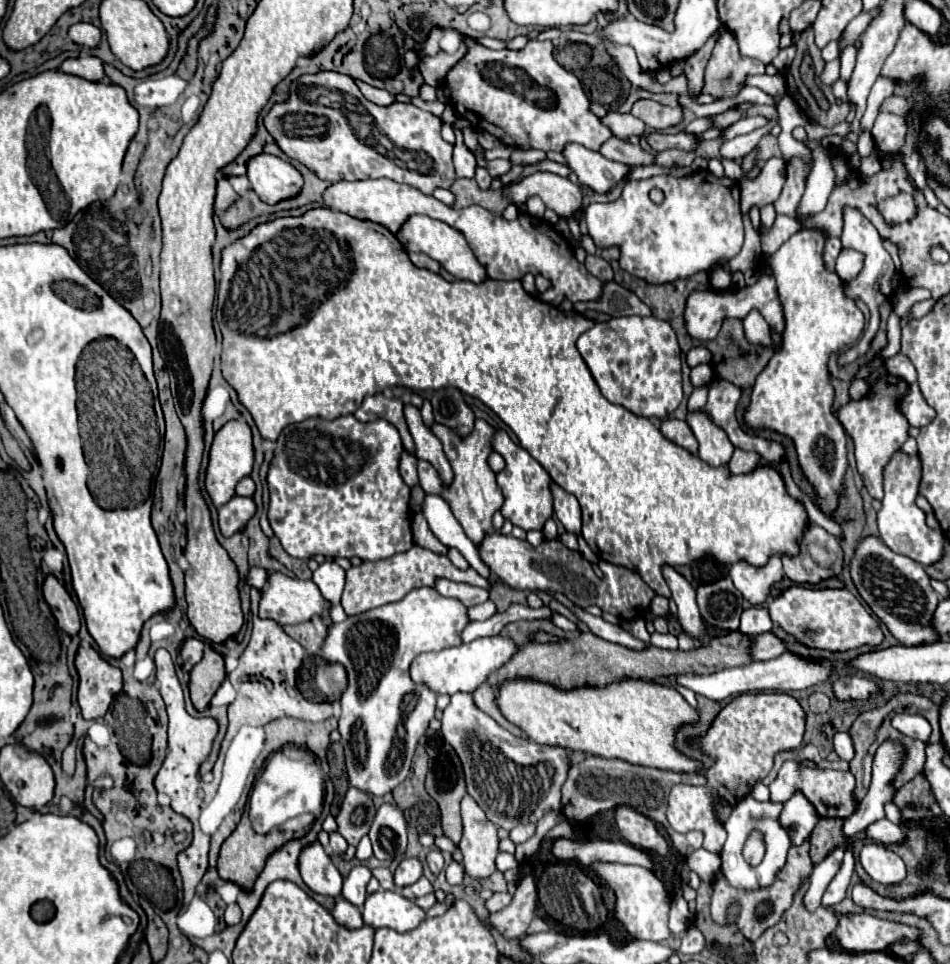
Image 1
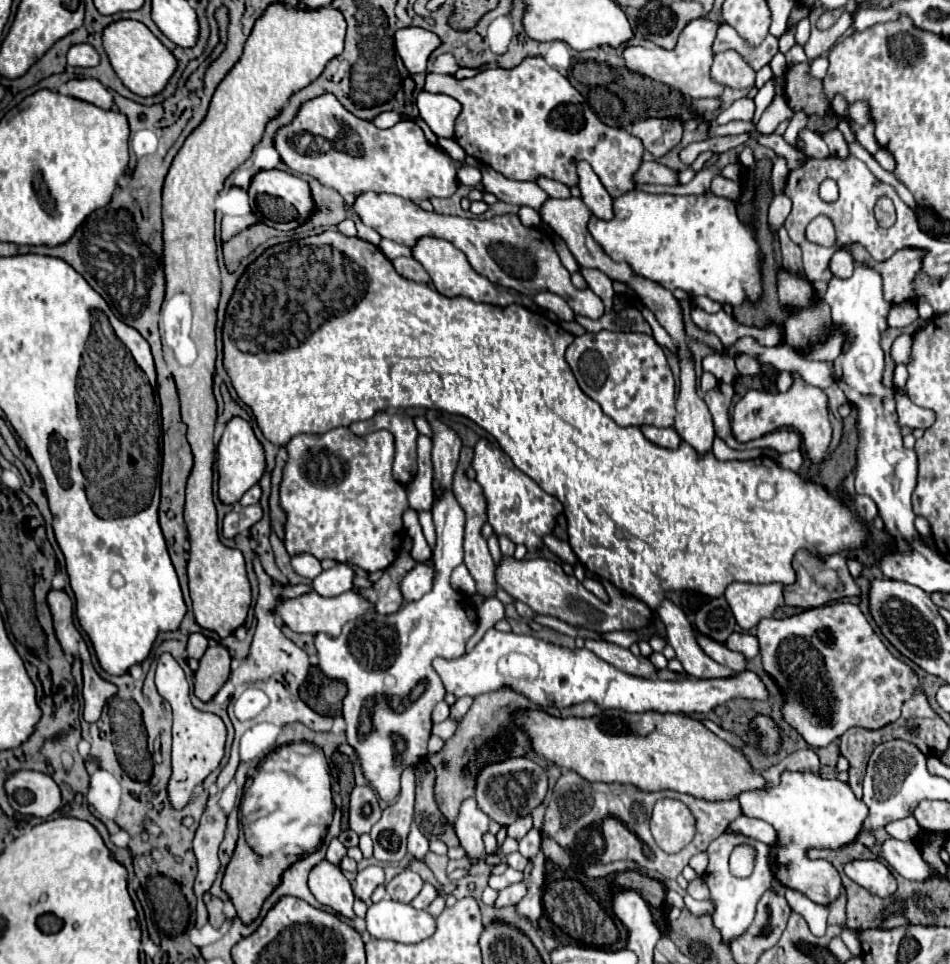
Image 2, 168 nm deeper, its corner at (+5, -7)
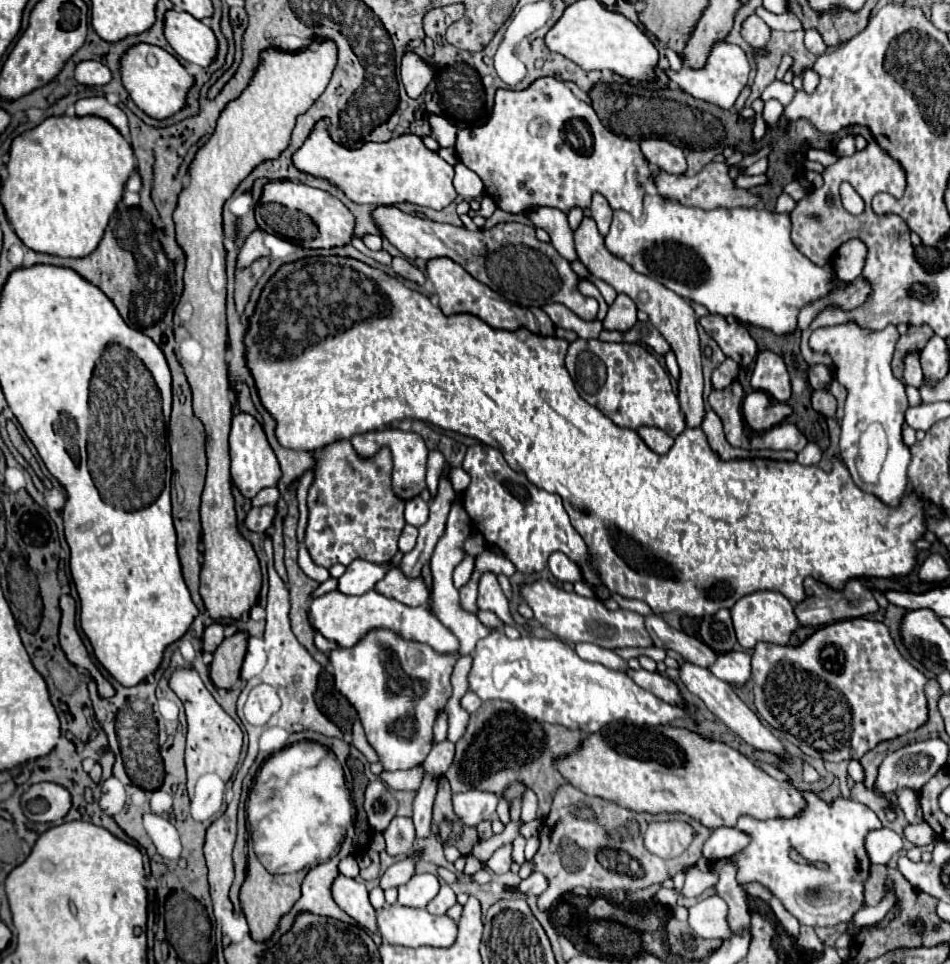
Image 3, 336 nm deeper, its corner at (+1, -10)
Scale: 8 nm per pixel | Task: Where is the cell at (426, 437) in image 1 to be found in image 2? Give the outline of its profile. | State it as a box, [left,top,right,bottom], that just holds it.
[315,492,477,802]

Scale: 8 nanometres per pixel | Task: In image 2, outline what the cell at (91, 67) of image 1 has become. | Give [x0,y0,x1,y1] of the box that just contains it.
[67,80,113,110]

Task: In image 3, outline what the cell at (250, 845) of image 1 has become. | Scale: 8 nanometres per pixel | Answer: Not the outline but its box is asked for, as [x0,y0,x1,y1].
[239,851,305,941]

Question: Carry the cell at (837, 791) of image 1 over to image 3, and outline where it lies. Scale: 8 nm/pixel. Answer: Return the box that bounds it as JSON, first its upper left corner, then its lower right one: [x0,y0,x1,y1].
[735,791,881,927]

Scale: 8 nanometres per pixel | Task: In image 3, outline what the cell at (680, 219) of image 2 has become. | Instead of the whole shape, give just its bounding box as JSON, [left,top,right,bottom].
[605,195,843,333]

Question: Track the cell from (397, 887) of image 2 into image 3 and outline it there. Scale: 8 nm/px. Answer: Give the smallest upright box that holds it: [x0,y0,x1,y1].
[399,875,439,907]

